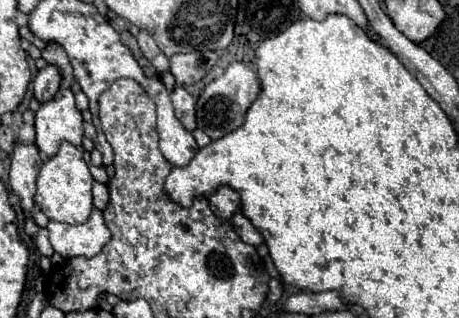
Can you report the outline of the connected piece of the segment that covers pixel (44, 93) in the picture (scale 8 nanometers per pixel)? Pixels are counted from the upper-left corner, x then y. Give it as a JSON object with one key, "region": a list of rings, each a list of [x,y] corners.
{"region":[[[45,65],[43,69],[39,69],[37,77],[33,79],[35,99],[39,103],[47,103],[61,87],[61,81],[63,81],[63,75],[61,75],[57,65]]]}

